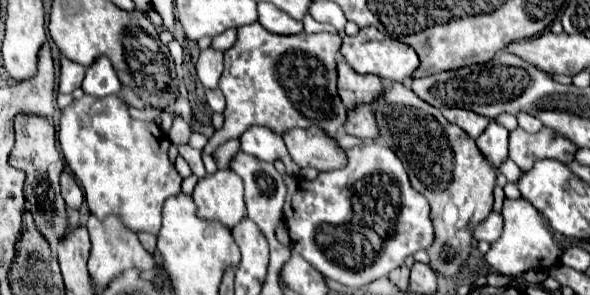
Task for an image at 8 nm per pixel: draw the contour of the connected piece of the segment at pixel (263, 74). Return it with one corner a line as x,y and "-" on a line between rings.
259,22
241,26
237,42
225,50
225,68
219,88
225,94
225,122
209,138
205,152
213,152
219,144
239,138
249,126
259,124
277,134
291,128
319,126
329,138
347,122
347,108
337,94
337,54
341,48
339,34
273,34

